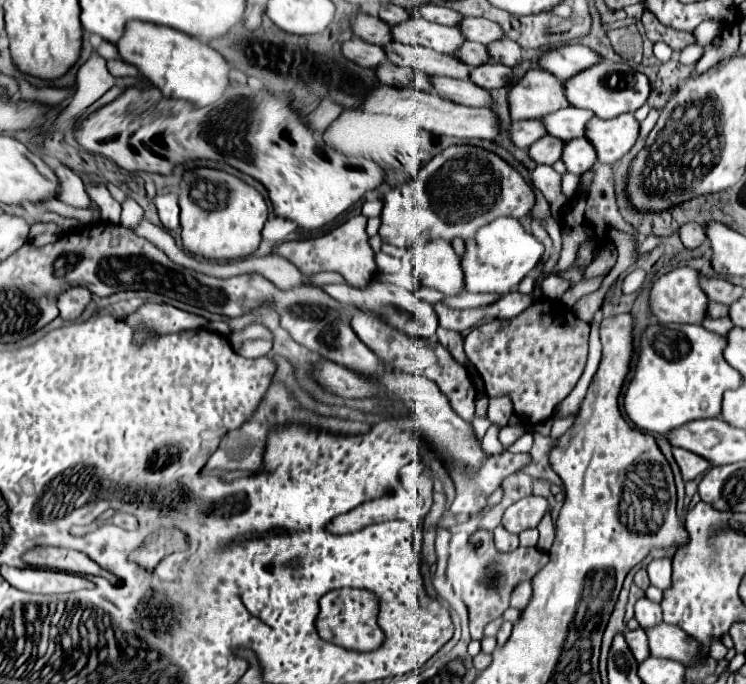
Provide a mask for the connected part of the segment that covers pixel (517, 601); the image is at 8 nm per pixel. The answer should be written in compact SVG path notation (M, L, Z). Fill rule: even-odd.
M522 581L516 585L516 589L512 591L512 607L516 609L524 609L532 599L532 583L530 581Z

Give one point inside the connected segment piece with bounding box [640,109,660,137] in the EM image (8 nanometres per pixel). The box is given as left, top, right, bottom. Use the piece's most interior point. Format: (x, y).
(646, 126)

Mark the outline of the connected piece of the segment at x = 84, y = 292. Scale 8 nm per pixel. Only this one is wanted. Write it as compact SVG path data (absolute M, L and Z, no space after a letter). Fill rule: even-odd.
M72 287L68 291L64 291L60 297L58 297L58 309L60 309L60 317L64 321L76 321L84 307L90 303L92 295L88 289L84 287Z

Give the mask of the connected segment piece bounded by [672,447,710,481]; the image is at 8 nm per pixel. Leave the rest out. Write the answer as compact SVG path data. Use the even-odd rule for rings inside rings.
M674 447L672 455L674 455L674 459L676 459L676 463L678 463L680 471L682 471L684 481L690 481L690 479L694 479L700 473L704 473L704 471L710 469L710 463L704 457L698 457L698 455L694 455L694 453L686 451L686 449Z

